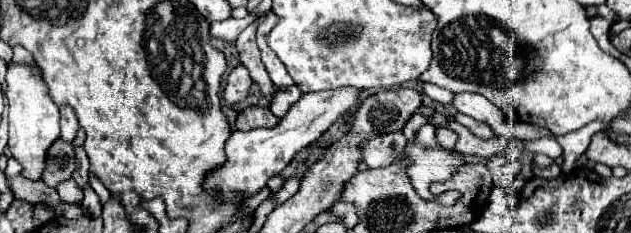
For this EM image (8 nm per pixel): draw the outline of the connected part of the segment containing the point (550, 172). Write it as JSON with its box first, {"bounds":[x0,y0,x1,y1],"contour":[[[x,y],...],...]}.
{"bounds":[533,162,561,178],"contour":[[[533,162],[533,174],[535,176],[543,176],[543,178],[555,178],[555,176],[559,176],[561,174],[561,168],[553,162],[551,166],[547,166],[547,168],[539,168],[535,162]]]}

